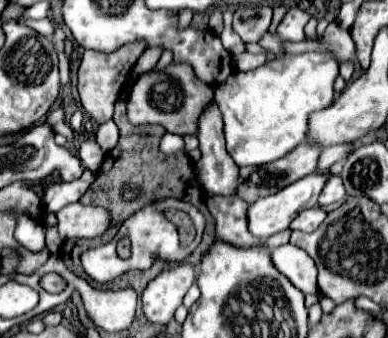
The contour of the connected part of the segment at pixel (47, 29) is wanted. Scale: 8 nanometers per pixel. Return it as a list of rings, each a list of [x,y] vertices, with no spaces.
[[[18,18],[18,22],[24,22],[26,26],[34,28],[34,30],[36,30],[38,34],[42,34],[42,36],[52,36],[52,32],[54,32],[54,28],[52,28],[52,24],[50,24],[48,18],[44,18],[44,20],[20,20],[20,18]]]

